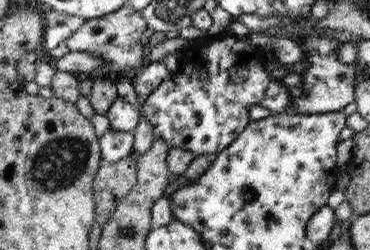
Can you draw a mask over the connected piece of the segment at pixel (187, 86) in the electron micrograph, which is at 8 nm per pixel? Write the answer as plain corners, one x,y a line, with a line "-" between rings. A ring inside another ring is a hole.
224,34
212,42
205,42
203,38
199,45
183,52
179,57
179,70
170,71
168,78
139,105
139,111
153,126
156,138
164,139
171,147
189,150
195,156
218,154
248,126
250,106
259,104
269,108
274,115
298,113
293,108
296,100
288,93
294,81
270,78
262,70
264,60
256,60
254,56
262,54
256,47
250,48
245,37
238,40
231,34

